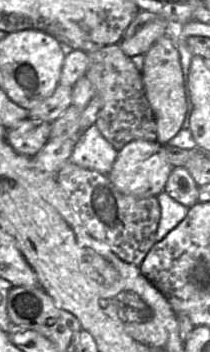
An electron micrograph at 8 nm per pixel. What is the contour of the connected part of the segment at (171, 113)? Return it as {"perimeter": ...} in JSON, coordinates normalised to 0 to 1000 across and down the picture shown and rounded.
{"perimeter":[[[795,99],[767,102],[686,153],[671,202],[695,276],[748,355],[748,403],[790,409],[862,366],[886,324],[876,222],[857,153],[838,125]]]}

